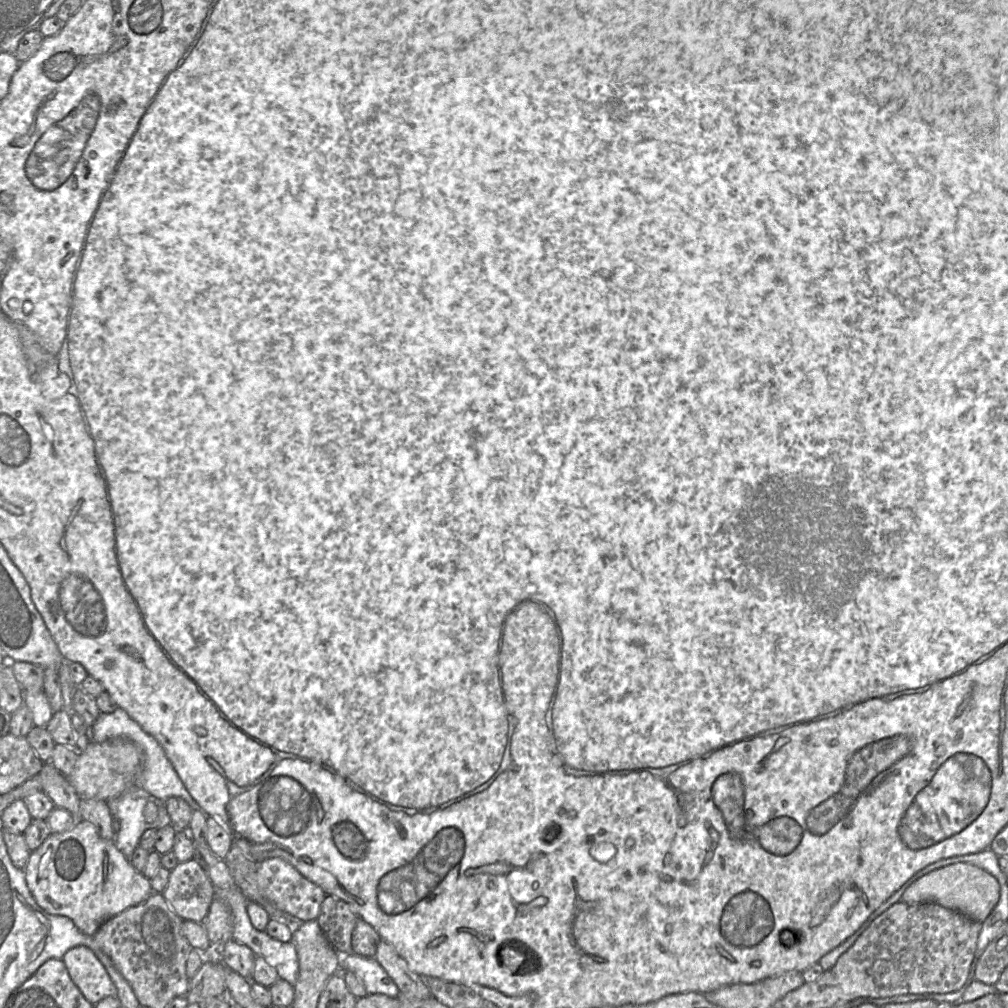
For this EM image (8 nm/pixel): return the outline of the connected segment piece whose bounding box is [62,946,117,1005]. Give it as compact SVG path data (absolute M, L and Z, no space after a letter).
M76 946L62 958L71 980L92 1004L106 997L117 997L117 988L106 968L88 947Z

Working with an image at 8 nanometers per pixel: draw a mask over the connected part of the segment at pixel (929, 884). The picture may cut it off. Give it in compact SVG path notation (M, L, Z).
M956 863L920 877L909 885L900 901L909 905L934 902L982 923L997 905L999 898L999 883L989 872L973 864Z

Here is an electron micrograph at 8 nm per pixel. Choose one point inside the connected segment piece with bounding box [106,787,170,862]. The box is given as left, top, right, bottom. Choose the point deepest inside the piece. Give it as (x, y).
(127, 808)

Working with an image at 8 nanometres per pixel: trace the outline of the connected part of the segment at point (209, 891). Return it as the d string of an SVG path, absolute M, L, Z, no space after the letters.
M193 858L179 862L170 871L168 885L162 895L181 919L203 923L215 892L213 883Z

